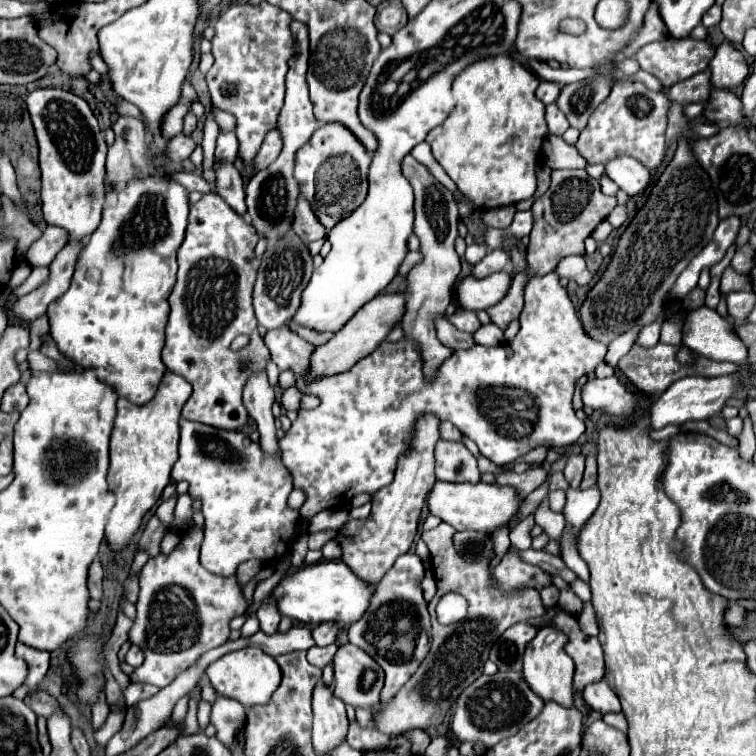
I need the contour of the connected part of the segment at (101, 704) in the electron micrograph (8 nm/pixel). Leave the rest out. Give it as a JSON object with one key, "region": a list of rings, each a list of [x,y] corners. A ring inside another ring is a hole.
{"region":[[[104,691],[99,695],[97,702],[91,707],[91,724],[94,730],[99,730],[104,724],[109,713]]]}

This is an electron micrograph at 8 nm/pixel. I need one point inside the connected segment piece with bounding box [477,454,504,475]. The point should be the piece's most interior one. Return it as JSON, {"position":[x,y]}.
{"position":[485,466]}

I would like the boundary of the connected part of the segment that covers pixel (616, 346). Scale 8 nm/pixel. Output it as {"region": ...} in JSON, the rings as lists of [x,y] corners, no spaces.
{"region":[[[632,328],[632,330],[628,330],[628,332],[620,334],[616,340],[612,340],[612,342],[610,342],[610,346],[608,346],[606,364],[610,364],[612,368],[616,368],[618,360],[620,360],[626,352],[630,352],[630,348],[634,346],[634,340],[636,340],[638,332],[640,332],[640,328]]]}

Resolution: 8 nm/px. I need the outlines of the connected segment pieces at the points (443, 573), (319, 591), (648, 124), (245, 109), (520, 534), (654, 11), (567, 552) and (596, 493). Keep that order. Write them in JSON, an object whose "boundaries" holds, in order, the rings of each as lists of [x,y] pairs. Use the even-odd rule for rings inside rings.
{"boundaries":[[[[440,524],[430,532],[422,534],[422,540],[426,542],[432,558],[434,578],[438,584],[438,592],[428,604],[430,616],[432,616],[432,648],[416,674],[402,686],[402,690],[384,706],[384,712],[374,716],[376,728],[388,736],[398,736],[410,728],[430,728],[440,726],[444,716],[454,706],[454,700],[460,696],[464,688],[468,688],[484,668],[484,662],[488,660],[488,652],[492,644],[516,622],[526,622],[528,618],[542,618],[546,614],[546,608],[540,600],[540,592],[526,588],[518,594],[502,594],[496,588],[490,586],[490,560],[492,556],[478,558],[474,562],[466,562],[454,548],[454,528],[448,524]],[[446,592],[458,592],[462,594],[468,604],[470,612],[468,616],[450,626],[442,626],[436,622],[436,604]]],[[[338,560],[338,562],[306,564],[298,568],[294,574],[284,576],[278,582],[278,586],[270,592],[270,596],[276,596],[280,616],[288,616],[292,620],[314,624],[314,626],[328,620],[338,622],[340,626],[350,626],[352,622],[360,620],[362,614],[366,612],[372,592],[374,586],[356,578],[352,570]]],[[[622,80],[614,84],[610,96],[596,106],[596,112],[592,112],[586,128],[580,132],[576,148],[588,164],[606,164],[616,156],[632,156],[650,170],[658,168],[666,152],[664,130],[668,106],[670,100],[664,94],[648,90],[642,82]]],[[[260,2],[256,6],[230,6],[214,22],[214,64],[206,74],[208,92],[216,108],[236,118],[238,158],[250,170],[254,168],[254,158],[266,132],[276,128],[276,120],[284,104],[284,76],[288,72],[288,60],[296,52],[290,22],[292,16],[288,12],[268,2]]],[[[532,513],[510,530],[509,539],[511,545],[520,551],[529,549],[532,543],[530,530],[534,524],[534,514]]],[[[652,2],[648,12],[646,12],[646,18],[644,18],[644,26],[640,28],[640,32],[636,34],[636,38],[624,48],[624,56],[634,56],[638,52],[638,48],[642,48],[644,44],[648,42],[654,42],[654,40],[664,40],[666,38],[666,28],[664,28],[664,20],[660,18],[660,10],[658,10],[658,4]]],[[[568,532],[562,534],[562,552],[560,552],[560,556],[562,556],[562,560],[566,562],[566,566],[568,566],[580,580],[588,582],[588,578],[590,578],[588,566],[586,566],[586,562],[580,558],[580,554],[578,554],[578,550],[576,550],[576,542],[574,542],[574,538],[572,538]]],[[[594,484],[588,490],[568,490],[566,492],[566,506],[564,506],[564,518],[568,524],[572,524],[574,534],[584,526],[584,520],[588,520],[600,502],[600,490]]]]}

